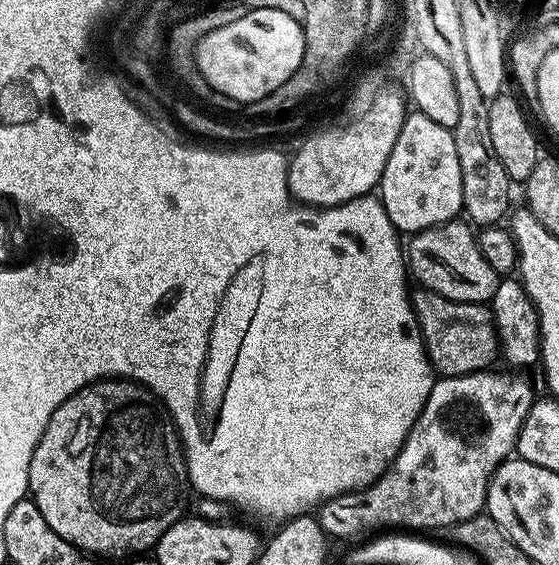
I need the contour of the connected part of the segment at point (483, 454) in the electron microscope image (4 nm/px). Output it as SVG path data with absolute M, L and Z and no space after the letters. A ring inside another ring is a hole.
M485 370L437 379L431 388L430 398L424 403L422 414L415 420L403 448L387 471L368 488L342 493L319 505L316 517L325 535L330 538L354 538L388 530L390 526L427 532L430 528L439 530L442 526L456 525L479 515L487 503L492 475L498 465L513 453L519 431L536 400L536 394L533 394L528 383L495 372Z

